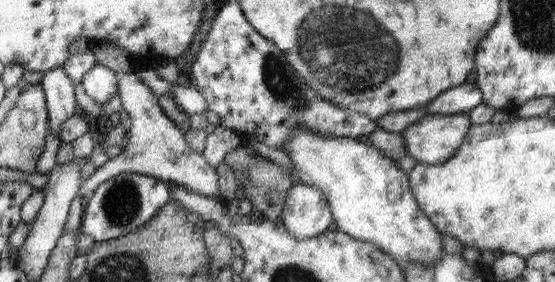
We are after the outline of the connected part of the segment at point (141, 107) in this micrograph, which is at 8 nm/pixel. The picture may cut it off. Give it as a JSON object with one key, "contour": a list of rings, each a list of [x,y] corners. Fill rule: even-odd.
{"contour":[[[130,71],[124,72],[119,78],[119,97],[122,108],[127,111],[131,118],[127,139],[129,142],[122,147],[121,153],[117,157],[109,160],[88,179],[82,181],[79,194],[85,199],[91,199],[96,187],[115,176],[126,173],[138,173],[148,175],[155,179],[179,184],[191,190],[193,193],[201,194],[210,198],[221,198],[219,191],[219,173],[211,163],[207,163],[206,156],[195,153],[187,141],[183,131],[163,113],[163,109],[157,105],[157,95],[143,85],[143,81]]]}

